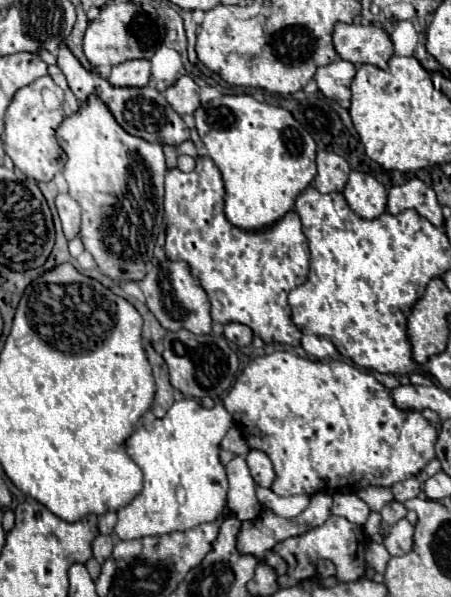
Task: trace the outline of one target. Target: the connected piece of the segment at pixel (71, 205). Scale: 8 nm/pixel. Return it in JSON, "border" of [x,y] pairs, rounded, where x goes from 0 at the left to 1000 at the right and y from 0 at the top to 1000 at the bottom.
{"border":[[[126,327],[126,357],[140,374],[140,390],[157,404],[175,394],[175,377],[180,377],[180,347],[175,340],[153,330],[153,327]]]}

